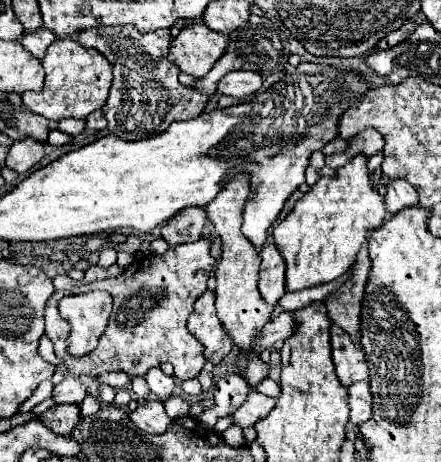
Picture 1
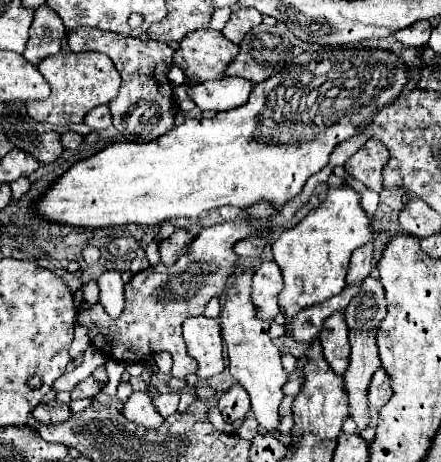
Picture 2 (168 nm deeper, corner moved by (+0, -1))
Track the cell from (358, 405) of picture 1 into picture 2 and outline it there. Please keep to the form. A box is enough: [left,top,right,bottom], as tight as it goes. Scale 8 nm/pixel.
[369,369,393,409]

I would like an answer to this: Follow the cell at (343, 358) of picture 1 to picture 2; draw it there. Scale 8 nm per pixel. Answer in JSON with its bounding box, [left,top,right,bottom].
[319,311,349,375]

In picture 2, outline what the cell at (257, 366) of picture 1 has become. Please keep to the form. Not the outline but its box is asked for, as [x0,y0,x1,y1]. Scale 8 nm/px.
[221,271,287,431]

